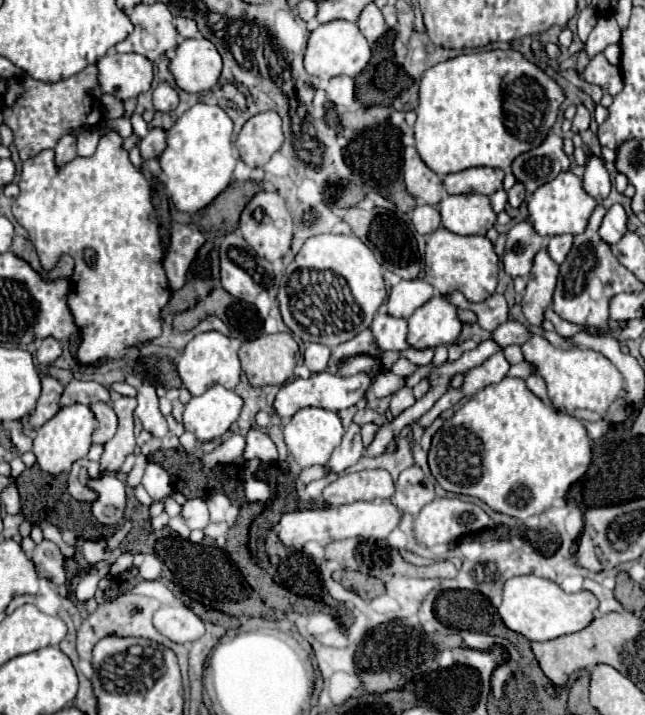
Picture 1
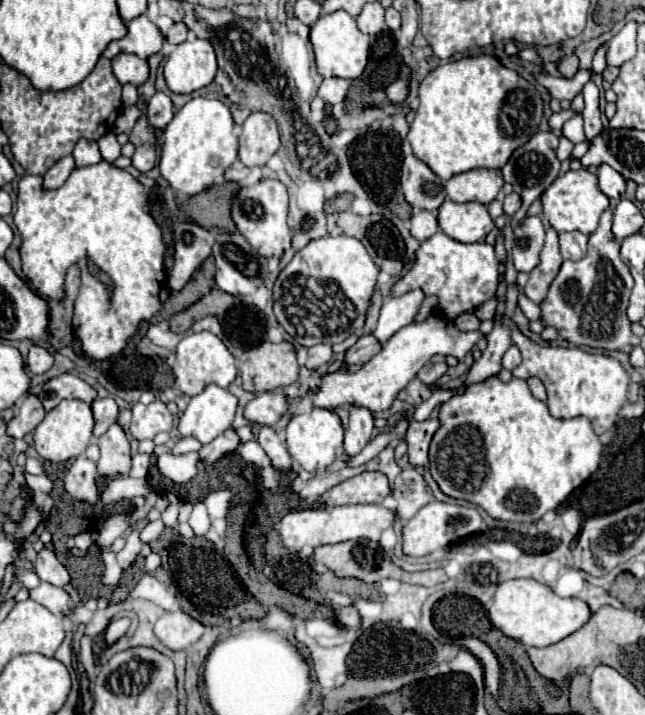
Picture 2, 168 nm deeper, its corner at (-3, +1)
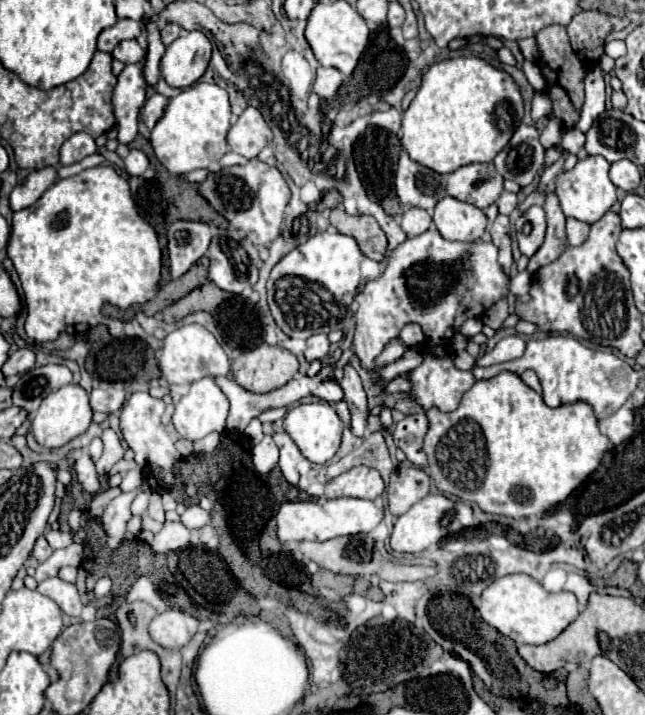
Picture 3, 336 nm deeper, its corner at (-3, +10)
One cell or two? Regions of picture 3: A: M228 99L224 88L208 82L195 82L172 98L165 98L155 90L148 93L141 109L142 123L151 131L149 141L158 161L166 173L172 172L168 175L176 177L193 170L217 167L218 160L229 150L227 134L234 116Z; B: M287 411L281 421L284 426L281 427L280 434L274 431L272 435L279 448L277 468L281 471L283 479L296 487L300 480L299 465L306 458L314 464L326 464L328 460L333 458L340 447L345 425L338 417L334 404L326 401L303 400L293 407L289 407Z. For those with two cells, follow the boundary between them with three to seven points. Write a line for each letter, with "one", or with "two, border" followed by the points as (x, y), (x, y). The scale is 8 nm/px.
A: two, border (169, 98), (163, 108), (163, 113), (151, 130)
B: two, border (281, 430), (289, 436), (305, 458)

